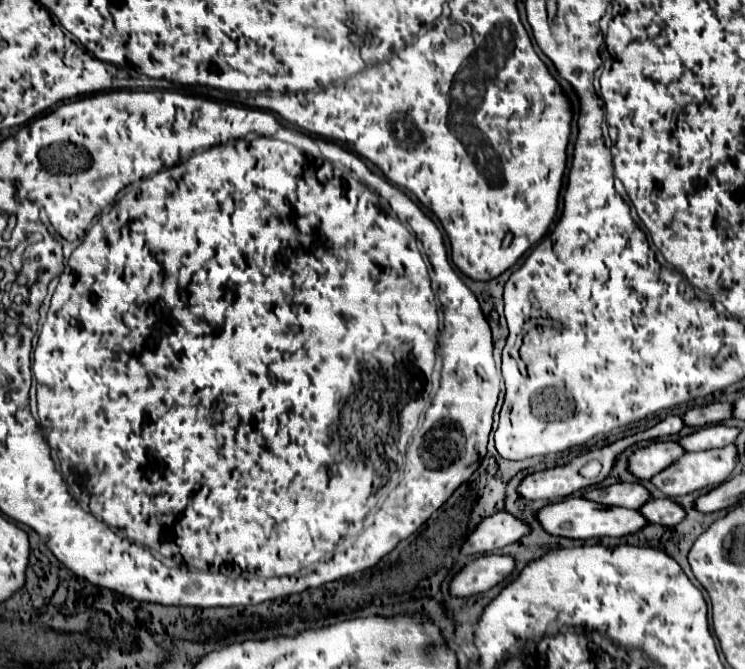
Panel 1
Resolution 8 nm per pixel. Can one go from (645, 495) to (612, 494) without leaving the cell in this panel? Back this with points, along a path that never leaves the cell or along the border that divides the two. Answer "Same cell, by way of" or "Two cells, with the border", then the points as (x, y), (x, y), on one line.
Same cell, by way of (629, 498)

